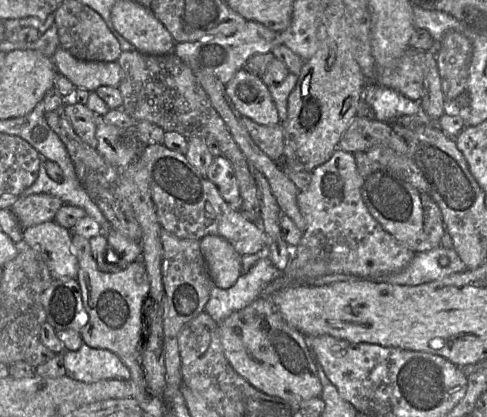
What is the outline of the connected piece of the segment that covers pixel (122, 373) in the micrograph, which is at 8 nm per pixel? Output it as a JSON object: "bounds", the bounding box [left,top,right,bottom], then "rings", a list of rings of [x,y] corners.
{"bounds":[63,343,130,382],"rings":[[[85,343],[77,351],[65,351],[63,361],[66,375],[81,382],[106,379],[130,379],[128,367],[107,349],[92,348]]]}

